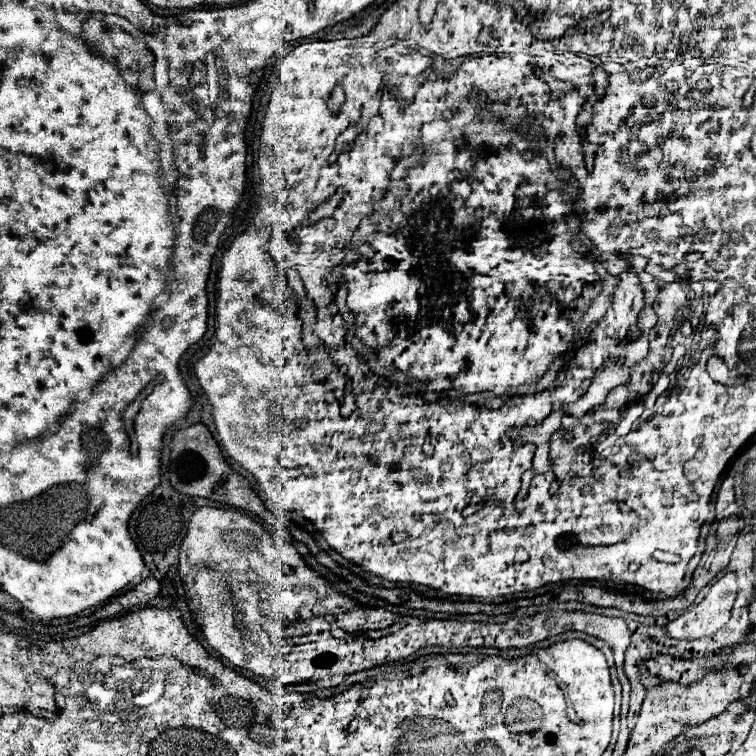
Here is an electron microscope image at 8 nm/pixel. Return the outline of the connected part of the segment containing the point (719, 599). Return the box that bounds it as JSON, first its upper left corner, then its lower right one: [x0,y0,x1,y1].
[674,573,736,641]

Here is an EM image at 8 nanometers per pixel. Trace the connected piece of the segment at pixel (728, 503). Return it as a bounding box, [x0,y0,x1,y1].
[716,477,740,521]

